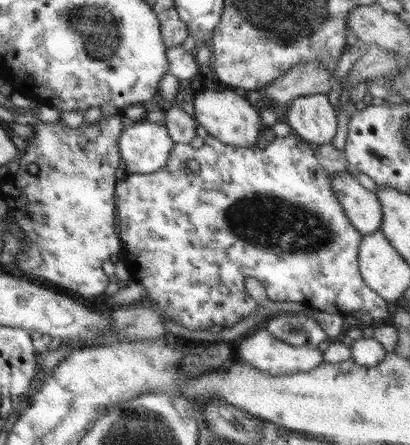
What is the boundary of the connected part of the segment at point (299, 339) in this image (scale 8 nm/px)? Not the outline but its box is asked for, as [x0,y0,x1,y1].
[266,312,328,349]

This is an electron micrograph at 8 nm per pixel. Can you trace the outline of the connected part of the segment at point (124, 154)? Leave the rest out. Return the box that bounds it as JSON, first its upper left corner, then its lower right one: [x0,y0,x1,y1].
[117,119,175,174]

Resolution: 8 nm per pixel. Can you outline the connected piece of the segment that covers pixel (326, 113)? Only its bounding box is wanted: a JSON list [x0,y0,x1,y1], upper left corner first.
[287,94,338,146]

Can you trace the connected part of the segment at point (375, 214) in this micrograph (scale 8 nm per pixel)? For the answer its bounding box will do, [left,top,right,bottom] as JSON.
[329,174,383,235]

